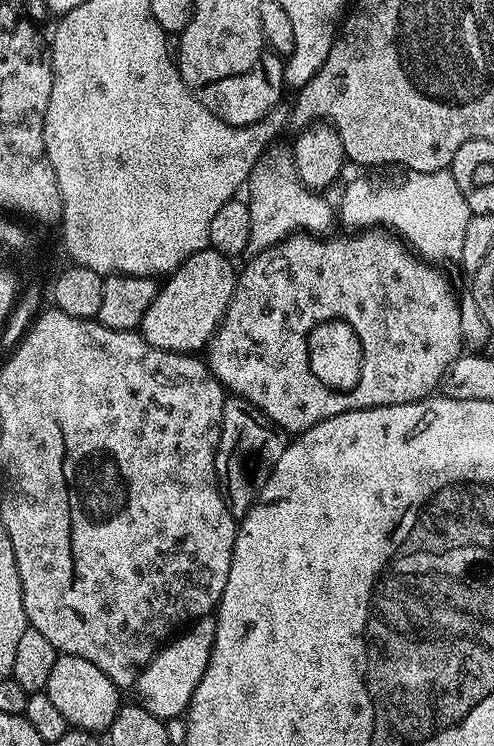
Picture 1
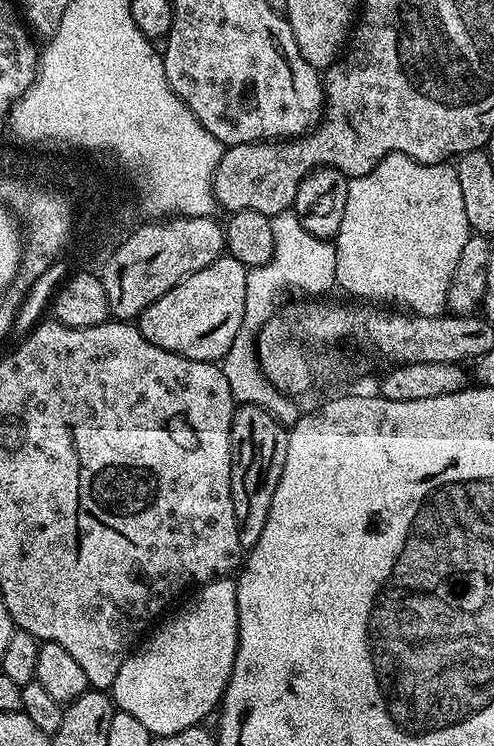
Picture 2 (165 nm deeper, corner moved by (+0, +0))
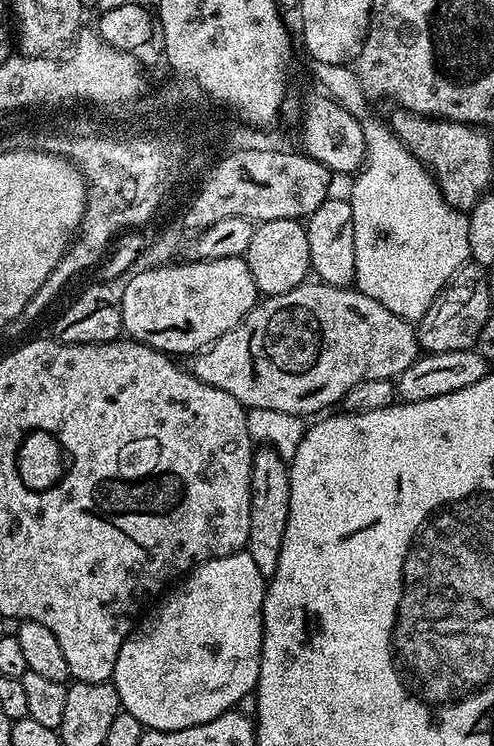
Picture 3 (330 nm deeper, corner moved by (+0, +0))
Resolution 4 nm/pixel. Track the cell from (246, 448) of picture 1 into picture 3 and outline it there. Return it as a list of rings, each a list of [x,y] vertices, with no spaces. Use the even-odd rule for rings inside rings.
[[[260,446],[252,454],[252,497],[250,498],[250,538],[246,551],[265,578],[276,573],[278,556],[282,554],[282,540],[286,534],[286,518],[290,518],[290,478],[288,464],[273,448]]]

